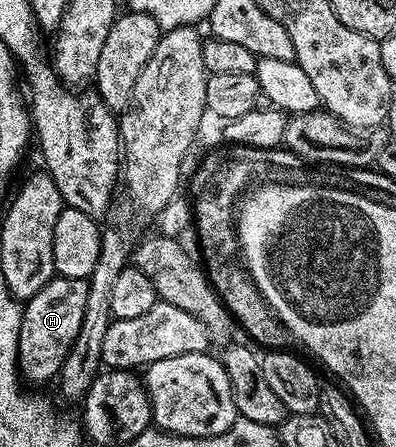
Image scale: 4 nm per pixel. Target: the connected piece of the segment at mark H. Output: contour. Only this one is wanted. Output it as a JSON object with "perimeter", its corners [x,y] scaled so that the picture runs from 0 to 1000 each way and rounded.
{"perimeter":[[[136,615],[76,673],[61,676],[48,732],[43,823],[66,855],[131,855],[146,841],[192,752],[199,749],[210,696],[220,696],[222,660],[222,626]]]}

